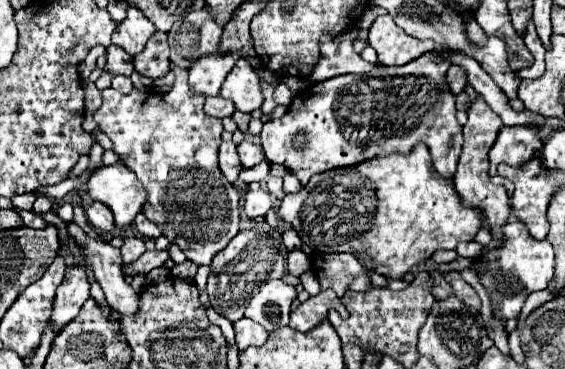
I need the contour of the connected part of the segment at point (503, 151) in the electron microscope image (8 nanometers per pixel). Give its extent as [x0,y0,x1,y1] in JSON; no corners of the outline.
[488,125,543,177]

